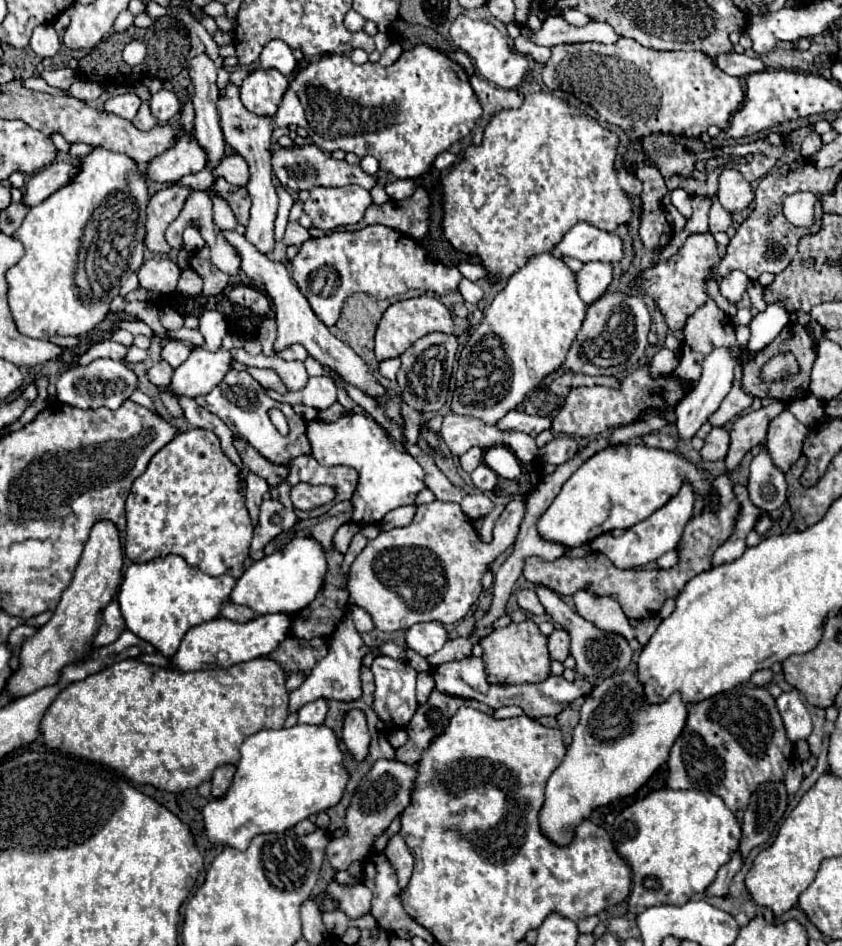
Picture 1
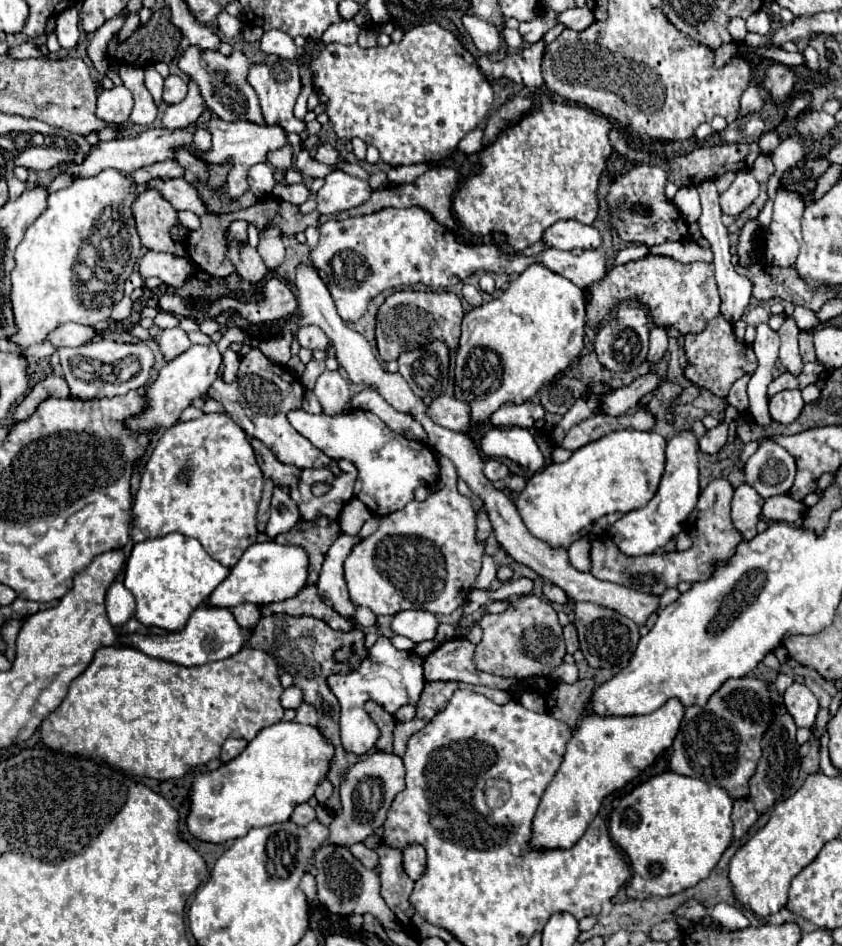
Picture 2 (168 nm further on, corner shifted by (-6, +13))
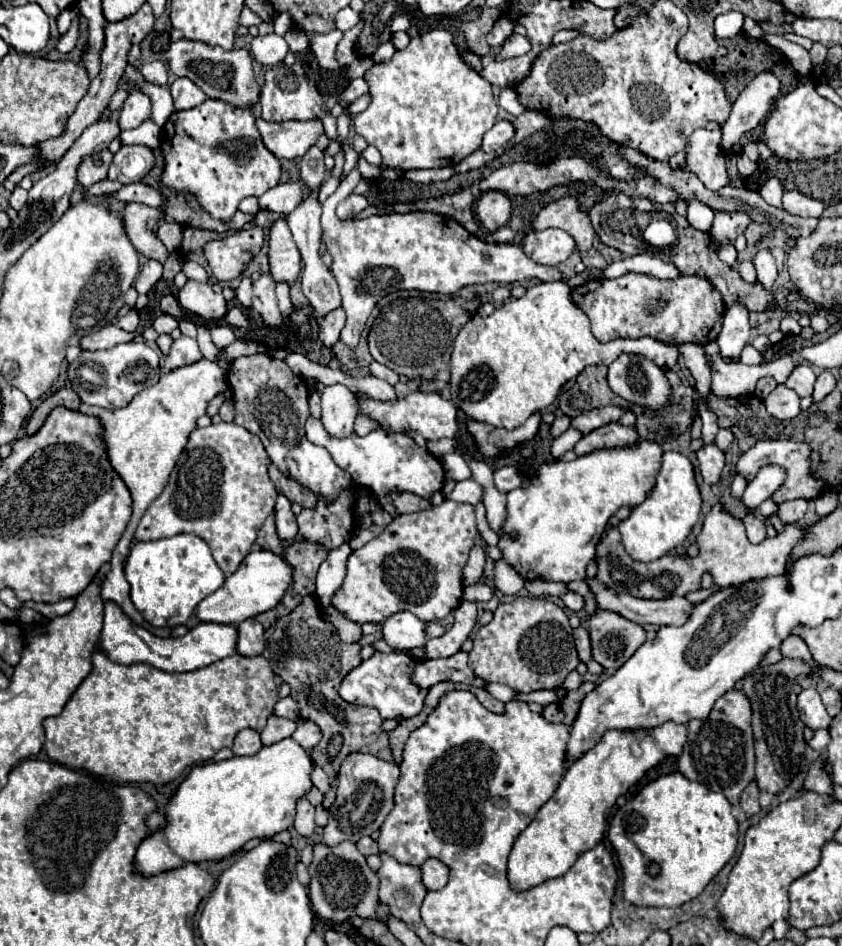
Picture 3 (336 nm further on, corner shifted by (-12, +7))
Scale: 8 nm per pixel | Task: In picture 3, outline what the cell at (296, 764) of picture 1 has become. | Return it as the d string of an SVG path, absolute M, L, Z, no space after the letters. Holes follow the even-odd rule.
M291 737L283 739L275 745L263 747L259 753L249 757L231 757L225 761L211 761L203 765L195 765L187 779L177 787L175 795L165 805L165 827L151 831L135 851L133 867L137 873L145 877L153 877L187 863L203 863L203 861L221 861L235 851L239 851L249 839L255 837L273 837L293 825L295 803L311 789L309 771L313 767L313 759L309 753L297 745Z

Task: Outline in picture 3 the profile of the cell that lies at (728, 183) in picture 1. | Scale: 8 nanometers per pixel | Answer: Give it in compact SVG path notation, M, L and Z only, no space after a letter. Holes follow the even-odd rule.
M715 213L715 221L709 231L711 235L709 249L719 251L721 245L733 243L735 237L741 235L749 223L751 219L745 213Z

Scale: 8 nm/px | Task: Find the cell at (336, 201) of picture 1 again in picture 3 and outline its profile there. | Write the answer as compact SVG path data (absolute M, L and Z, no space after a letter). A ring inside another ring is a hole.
M349 195L345 201L339 203L337 217L339 219L355 219L367 205L369 203L367 203L367 199L363 195Z

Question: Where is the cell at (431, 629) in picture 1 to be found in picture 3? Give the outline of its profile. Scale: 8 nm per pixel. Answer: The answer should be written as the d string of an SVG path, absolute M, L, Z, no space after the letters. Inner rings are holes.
M399 611L389 619L385 619L381 631L383 631L383 639L393 649L409 651L413 647L423 647L427 643L425 623L409 611Z

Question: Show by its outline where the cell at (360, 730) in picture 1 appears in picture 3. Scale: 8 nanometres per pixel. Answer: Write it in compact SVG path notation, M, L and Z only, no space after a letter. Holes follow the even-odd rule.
M375 651L373 657L363 661L359 667L355 667L341 681L339 695L347 703L375 707L381 713L383 719L401 721L401 719L413 717L413 715L417 715L421 711L425 695L427 695L427 689L421 689L421 687L411 683L411 675L413 675L413 667L415 665L417 665L417 661L405 651L397 651L397 653Z

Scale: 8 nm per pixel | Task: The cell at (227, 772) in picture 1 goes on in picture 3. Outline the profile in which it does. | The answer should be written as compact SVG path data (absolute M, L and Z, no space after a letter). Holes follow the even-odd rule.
M245 729L245 731L237 733L235 743L233 743L233 753L235 755L255 755L261 747L263 747L263 743L261 743L259 731Z

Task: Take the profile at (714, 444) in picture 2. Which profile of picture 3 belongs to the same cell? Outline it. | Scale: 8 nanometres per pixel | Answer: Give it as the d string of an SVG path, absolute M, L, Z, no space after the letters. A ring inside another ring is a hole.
M711 443L711 445L705 445L697 451L697 461L699 461L699 469L701 469L701 477L707 485L715 485L719 483L719 475L725 467L725 455L723 451Z

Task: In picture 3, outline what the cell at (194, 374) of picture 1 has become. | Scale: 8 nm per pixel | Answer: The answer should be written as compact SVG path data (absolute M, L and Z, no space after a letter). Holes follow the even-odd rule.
M201 359L193 365L179 367L161 375L157 385L145 387L145 391L137 393L129 405L117 411L105 411L101 407L85 405L85 403L79 409L85 415L99 417L109 463L117 471L117 475L121 475L123 483L127 485L133 497L133 517L113 551L111 571L105 573L105 577L101 579L101 599L115 601L139 625L145 619L133 607L129 599L129 583L125 583L125 575L123 575L123 561L129 555L133 533L143 513L147 511L149 503L153 503L153 499L161 495L181 451L185 449L185 443L189 441L189 433L197 427L197 419L205 415L209 401L225 389L227 389L227 371L209 359Z

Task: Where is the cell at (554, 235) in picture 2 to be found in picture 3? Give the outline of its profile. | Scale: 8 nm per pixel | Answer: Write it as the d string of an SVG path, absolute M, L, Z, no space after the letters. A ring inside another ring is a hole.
M545 229L527 233L521 241L521 249L539 265L559 265L575 251L575 243L561 229Z

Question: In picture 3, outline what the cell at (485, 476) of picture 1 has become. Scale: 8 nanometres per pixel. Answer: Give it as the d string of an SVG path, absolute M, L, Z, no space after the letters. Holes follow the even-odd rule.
M501 467L493 473L493 479L495 479L495 487L501 491L501 493L509 493L517 487L521 487L523 483L523 477L519 475L519 471L515 467Z

